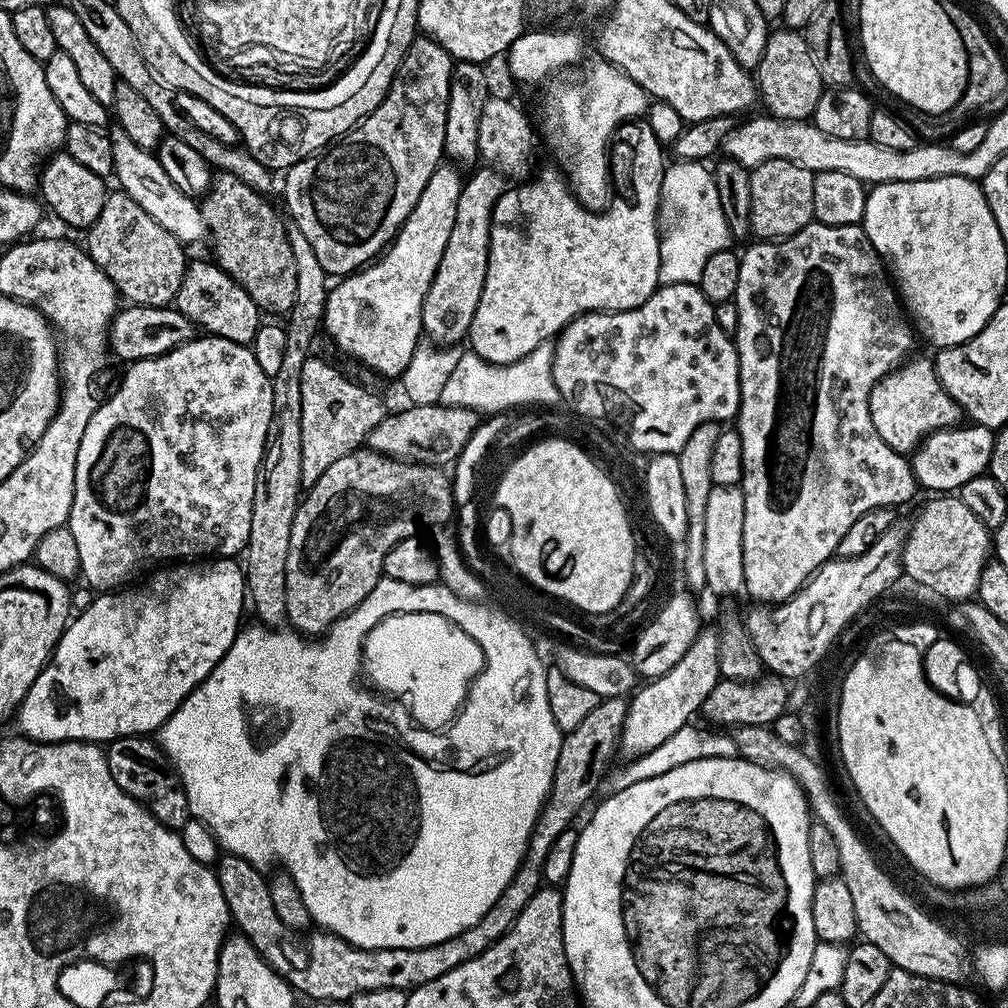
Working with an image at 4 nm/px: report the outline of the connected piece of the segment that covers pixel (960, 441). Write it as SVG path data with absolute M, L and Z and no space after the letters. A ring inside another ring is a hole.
M972 424L967 426L968 428L964 427L943 428L940 432L932 432L920 443L920 447L911 453L912 472L916 476L916 483L921 489L929 488L932 491L929 493L932 494L952 494L966 482L970 482L970 478L978 478L987 473L990 454L994 450L993 429L984 428L981 424Z

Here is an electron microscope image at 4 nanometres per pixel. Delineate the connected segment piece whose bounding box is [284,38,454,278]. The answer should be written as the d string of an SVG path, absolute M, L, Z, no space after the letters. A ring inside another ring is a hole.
M417 38L409 47L407 54L402 58L398 66L396 76L389 86L387 94L382 98L382 102L372 111L369 116L365 116L351 132L348 132L339 140L335 141L327 149L321 150L313 155L307 156L304 160L299 160L297 164L287 169L284 180L284 200L288 203L287 215L292 215L291 223L302 234L306 234L306 242L310 242L310 247L314 249L314 254L318 254L318 262L322 262L324 271L336 278L343 278L367 265L373 258L379 257L387 249L390 241L400 231L404 220L412 213L413 206L418 202L422 190L426 190L426 182L434 174L434 170L440 167L444 156L444 139L446 138L446 106L450 98L450 82L452 81L452 56L437 42L429 38Z

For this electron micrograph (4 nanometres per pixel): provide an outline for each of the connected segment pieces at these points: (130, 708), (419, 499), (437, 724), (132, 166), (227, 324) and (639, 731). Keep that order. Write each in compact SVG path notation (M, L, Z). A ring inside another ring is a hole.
M208 558L203 562L176 562L156 571L160 570L161 572L154 573L145 584L140 584L137 588L128 586L123 590L109 590L97 595L90 602L90 606L86 606L86 610L79 612L75 618L69 619L67 628L60 636L60 641L56 643L56 651L53 652L51 661L44 665L34 686L30 686L26 698L21 702L14 717L15 723L20 723L20 728L24 731L21 733L27 739L38 740L41 744L82 740L90 744L103 745L120 736L143 736L155 733L167 722L170 714L178 710L180 703L208 677L210 670L214 670L214 666L226 654L226 650L230 650L237 632L242 627L240 615L243 614L244 608L246 612L246 581L243 567L232 558Z
M357 450L346 454L346 458L338 458L338 462L334 466L330 466L330 470L326 470L326 474L322 474L322 478L318 478L318 482L314 482L303 493L300 505L296 507L294 514L294 526L290 526L290 554L286 554L286 617L287 623L291 625L295 631L309 637L316 638L328 631L335 620L347 616L349 612L353 612L358 605L366 598L366 594L370 594L370 590L374 590L374 586L384 576L384 563L386 562L386 554L390 554L390 550L398 542L402 542L406 538L416 536L419 528L439 529L448 519L454 516L454 484L447 476L443 467L435 464L417 464L406 460L396 460L393 456L384 456L381 452L373 452L371 450Z
M398 612L395 616L388 616L385 620L380 620L378 626L374 626L364 639L362 649L362 672L367 683L371 685L377 693L387 694L392 698L399 698L412 713L413 721L421 728L429 730L443 730L448 727L456 718L456 713L464 707L465 700L468 699L468 689L470 682L476 679L476 675L484 669L484 649L478 642L474 642L471 632L463 632L457 624L452 623L447 616L439 616L437 612Z
M116 126L111 129L110 135L114 180L120 183L117 185L126 195L134 198L134 202L138 202L138 206L142 206L142 210L146 210L146 214L150 214L150 218L158 222L158 226L170 230L170 234L174 234L174 238L178 238L181 244L191 246L195 240L205 239L206 229L199 203L193 197L182 194L182 190L178 190L174 182L170 182L166 170L162 170L155 155L149 149L138 146L138 142L134 142L130 134L126 134L126 130Z
M196 260L193 264L191 261L185 267L182 286L178 286L174 301L175 308L186 314L192 325L205 333L221 336L230 342L251 345L262 323L261 308L235 278L225 274L219 264L208 260Z
M713 627L701 629L677 665L672 666L666 674L645 683L648 685L641 685L631 695L618 749L623 759L636 759L656 750L678 730L687 727L691 721L689 719L699 713L707 695L722 678L718 662L718 636L719 633Z

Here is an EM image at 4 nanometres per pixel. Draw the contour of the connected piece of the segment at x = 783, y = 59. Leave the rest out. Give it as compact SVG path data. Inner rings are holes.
M796 30L773 31L769 35L760 65L754 70L758 81L758 96L769 113L779 120L808 120L814 106L818 106L818 98L824 93L824 83L818 74L818 66L814 66L814 58L810 58L810 50L803 35Z

